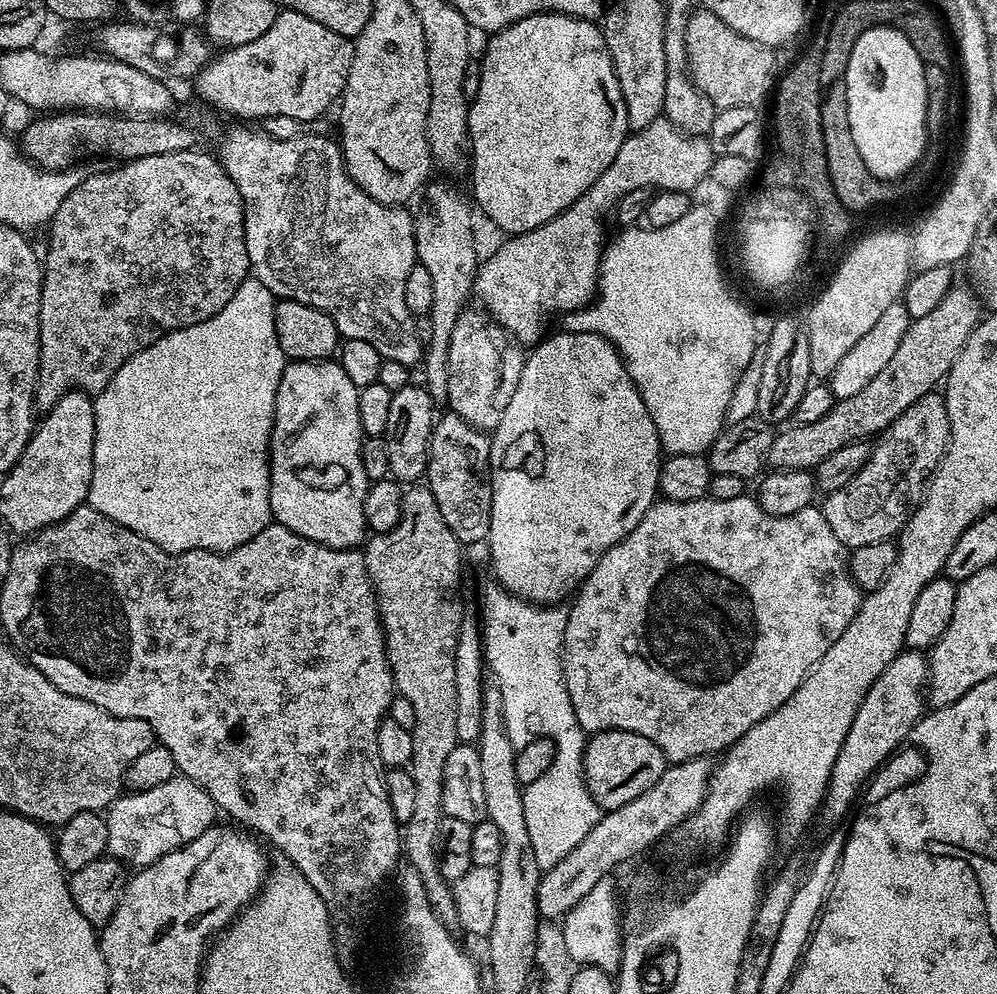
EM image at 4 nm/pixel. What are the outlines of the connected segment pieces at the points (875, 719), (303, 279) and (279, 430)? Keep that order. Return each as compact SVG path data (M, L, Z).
M920 650L898 653L894 662L890 662L890 666L886 666L882 674L878 674L878 678L864 696L844 744L840 747L840 753L832 767L832 776L828 779L828 791L822 801L822 812L828 816L840 816L839 818L849 815L858 793L869 783L873 773L907 741L910 730L920 721L926 708L924 691L927 682L928 660Z
M251 127L232 128L224 136L220 144L218 159L228 172L228 177L238 186L240 197L244 199L244 237L246 238L246 254L250 272L255 279L266 286L269 294L282 299L302 302L306 306L314 306L314 310L322 310L334 322L344 340L361 340L370 342L374 350L385 360L393 360L407 366L419 365L422 360L422 345L416 333L416 321L406 310L406 278L410 278L410 270L416 259L416 225L413 213L404 206L380 204L370 194L366 194L350 178L348 168L344 165L344 154L335 139L327 140L324 136L292 136L289 140L279 140L276 136L267 136L264 132L251 132Z
M332 358L285 363L282 382L278 382L268 466L272 519L294 530L294 534L310 538L310 542L331 548L359 549L368 532L364 503L370 481L366 470L362 470L362 446L366 437L362 418L358 418L359 393L360 389L350 382L346 370Z

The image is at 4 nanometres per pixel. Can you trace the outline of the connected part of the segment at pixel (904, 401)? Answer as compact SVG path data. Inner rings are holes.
M954 286L944 295L942 302L938 302L938 306L926 314L926 318L909 323L894 358L890 358L889 364L874 374L870 383L860 393L854 394L854 398L836 400L830 414L826 414L826 418L818 418L818 422L793 423L788 426L792 428L780 430L785 432L777 431L772 437L767 467L781 472L815 470L818 462L834 454L834 450L879 437L907 408L914 406L918 398L933 391L947 377L950 366L954 366L958 354L981 319L980 297L971 287Z

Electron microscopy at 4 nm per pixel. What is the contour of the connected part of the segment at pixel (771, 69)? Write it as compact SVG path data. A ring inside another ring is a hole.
M697 7L693 11L692 17L688 20L688 29L684 35L686 46L688 47L688 73L692 76L692 81L698 86L710 102L721 110L730 107L753 107L760 106L760 103L768 96L768 91L776 84L778 80L778 68L776 72L776 56L771 47L767 44L754 42L754 38L746 38L738 34L738 30L730 30L718 14L709 12L707 8Z

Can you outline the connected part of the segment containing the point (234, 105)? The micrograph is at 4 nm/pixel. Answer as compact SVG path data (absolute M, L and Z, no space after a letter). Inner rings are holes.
M280 10L277 11L274 26L270 26L262 38L246 42L246 46L225 48L213 55L208 65L194 77L194 85L197 94L206 103L232 116L241 116L244 122L264 120L267 116L281 116L284 120L316 120L344 95L353 47L349 37L334 34L334 30L326 30L322 22L314 22L314 18L306 18L306 14Z

